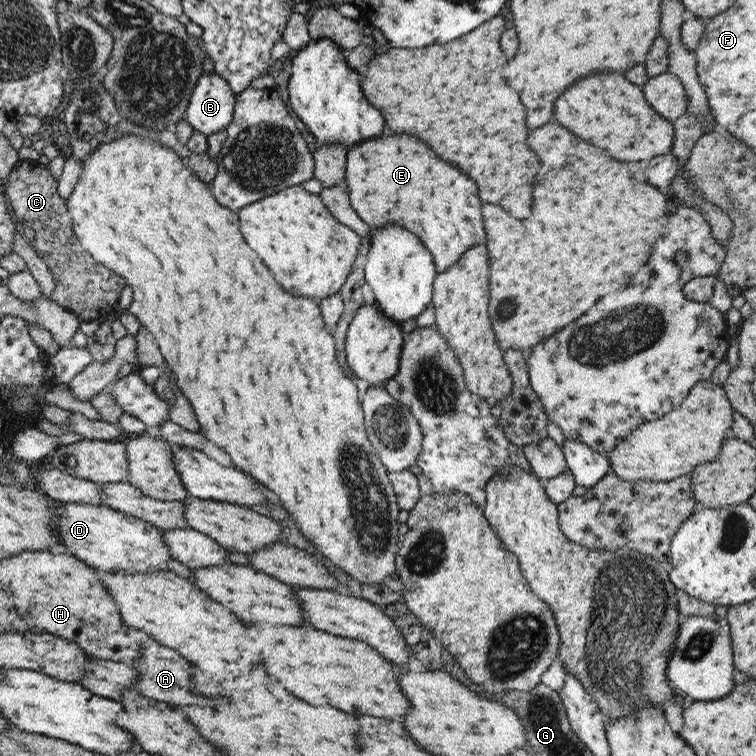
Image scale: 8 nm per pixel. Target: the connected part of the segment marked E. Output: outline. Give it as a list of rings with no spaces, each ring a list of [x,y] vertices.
[[[383,136],[383,138],[373,138],[369,142],[353,144],[345,154],[343,186],[347,190],[351,208],[368,227],[371,226],[372,229],[395,224],[405,228],[423,242],[423,246],[432,256],[436,274],[455,264],[467,248],[485,241],[477,188],[473,180],[457,172],[453,166],[443,164],[443,160],[437,160],[433,152],[425,148],[425,144],[413,140],[411,136]]]

